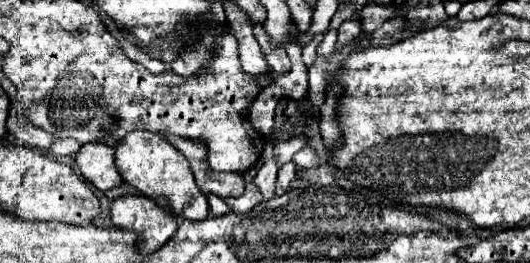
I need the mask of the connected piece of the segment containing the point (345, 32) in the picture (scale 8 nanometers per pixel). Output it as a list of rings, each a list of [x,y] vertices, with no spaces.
[[[353,16],[353,20],[343,22],[337,28],[337,44],[335,44],[335,50],[341,52],[345,46],[349,46],[353,40],[357,40],[359,34],[361,34],[361,30],[359,30],[359,18]]]

